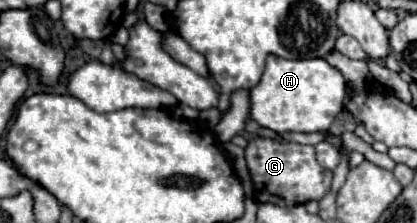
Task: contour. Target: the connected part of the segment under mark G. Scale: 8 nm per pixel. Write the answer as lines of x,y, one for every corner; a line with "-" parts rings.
252,137
246,147
246,161
258,201
292,207
312,199
320,201
332,187
332,171
318,165
312,145
278,143
264,137

